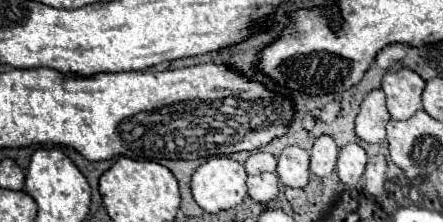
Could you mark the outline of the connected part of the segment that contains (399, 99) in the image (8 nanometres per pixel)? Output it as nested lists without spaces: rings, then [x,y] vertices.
[[[401,68],[401,72],[387,72],[383,76],[381,90],[387,96],[387,110],[391,120],[407,120],[417,110],[421,110],[423,88],[425,80],[409,68]]]

